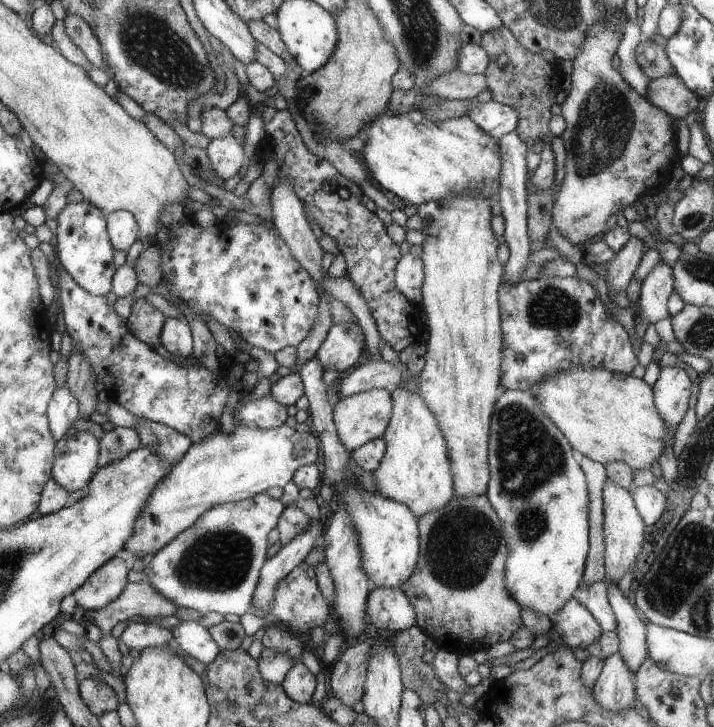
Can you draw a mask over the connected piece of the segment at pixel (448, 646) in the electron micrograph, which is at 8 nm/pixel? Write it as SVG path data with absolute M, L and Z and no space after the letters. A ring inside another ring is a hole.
M485 494L482 496L469 496L468 498L453 498L450 503L430 512L430 515L422 516L420 520L420 558L419 564L415 568L414 574L402 583L400 590L406 593L408 600L415 607L416 626L419 626L426 633L427 638L432 638L437 644L438 649L450 650L457 655L470 655L474 650L482 650L491 647L494 643L508 641L511 636L522 626L522 612L520 603L508 592L506 583L506 562L508 558L508 547L503 531L503 521L499 519L495 508L492 508L491 501Z

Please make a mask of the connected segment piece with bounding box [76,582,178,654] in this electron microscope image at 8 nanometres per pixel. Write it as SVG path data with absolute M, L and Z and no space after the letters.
M129 582L127 588L124 588L124 592L122 592L114 602L108 604L108 606L100 608L100 610L90 610L85 612L84 610L79 610L76 616L84 625L101 632L102 638L99 640L99 645L102 646L102 650L104 650L104 654L106 654L106 652L112 652L112 650L118 652L118 639L110 640L110 642L107 640L107 638L111 637L110 631L116 624L118 624L118 622L127 621L134 616L154 620L154 618L158 618L158 616L174 615L176 614L176 610L178 610L176 603L168 600L168 598L164 598L160 592L156 592L156 589L152 588L151 584L148 584L147 582Z

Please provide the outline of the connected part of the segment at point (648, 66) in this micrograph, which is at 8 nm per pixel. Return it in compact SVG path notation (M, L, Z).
M642 40L636 46L635 55L638 66L650 80L677 75L664 46L658 43Z

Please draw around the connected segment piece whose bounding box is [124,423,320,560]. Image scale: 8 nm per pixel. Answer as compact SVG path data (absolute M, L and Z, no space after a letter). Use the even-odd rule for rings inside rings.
M284 423L282 426L271 429L236 426L228 434L221 432L220 429L216 430L213 436L206 436L202 442L192 444L188 452L184 454L184 458L159 483L156 491L152 492L150 500L144 506L144 511L136 520L135 534L132 534L124 550L132 552L136 560L140 558L147 560L153 557L170 544L176 536L190 528L210 508L222 503L252 498L256 494L266 493L268 488L274 486L286 486L290 480L294 479L295 472L300 466L311 465L312 462L318 460L318 452L320 452L320 442L306 423L297 423L295 427Z

